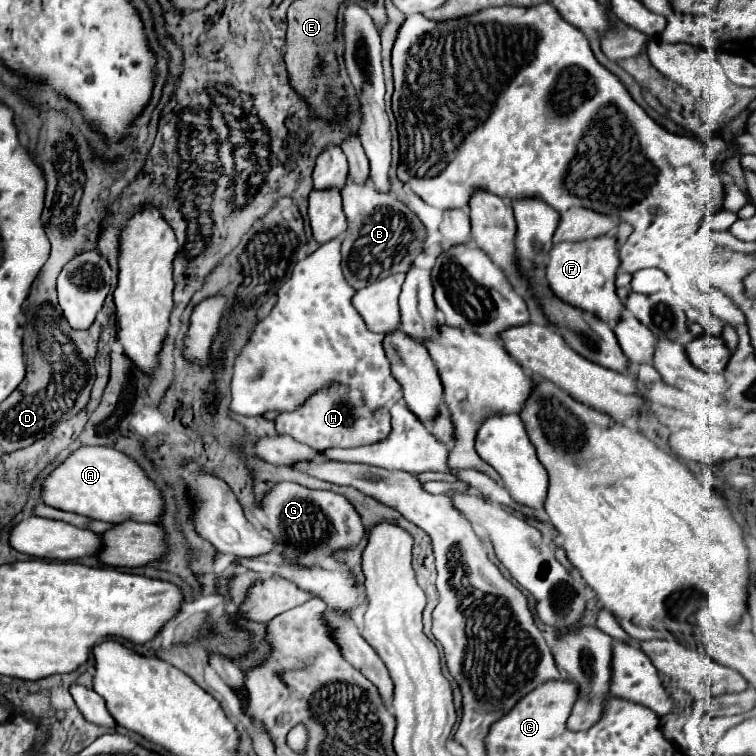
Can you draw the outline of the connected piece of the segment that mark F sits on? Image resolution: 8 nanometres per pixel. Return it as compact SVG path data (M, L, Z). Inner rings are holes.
M600 236L598 240L586 240L580 244L556 244L550 250L550 262L546 268L546 280L550 290L566 304L590 312L606 324L616 324L622 320L626 306L620 302L614 278L620 258L614 236Z

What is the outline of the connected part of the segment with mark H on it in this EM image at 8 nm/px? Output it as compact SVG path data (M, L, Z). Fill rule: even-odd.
M342 388L320 392L320 396L314 396L300 408L300 412L290 412L276 418L276 434L288 434L294 440L308 444L316 450L328 450L328 448L356 448L364 444L374 444L376 440L382 440L382 436L388 436L390 432L390 412L388 408L380 408L376 412L368 412L364 408L364 402L360 400L360 394L356 392L344 392Z

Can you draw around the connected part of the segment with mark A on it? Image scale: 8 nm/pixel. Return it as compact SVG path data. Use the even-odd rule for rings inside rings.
M84 446L84 448L76 450L72 456L68 456L68 460L64 460L46 478L42 494L44 494L46 506L82 514L92 520L112 522L112 524L120 524L120 522L128 522L128 520L158 524L164 516L164 496L162 496L162 490L156 486L156 482L146 476L144 468L134 458L130 458L124 452L118 452L114 448L108 448L108 446Z

